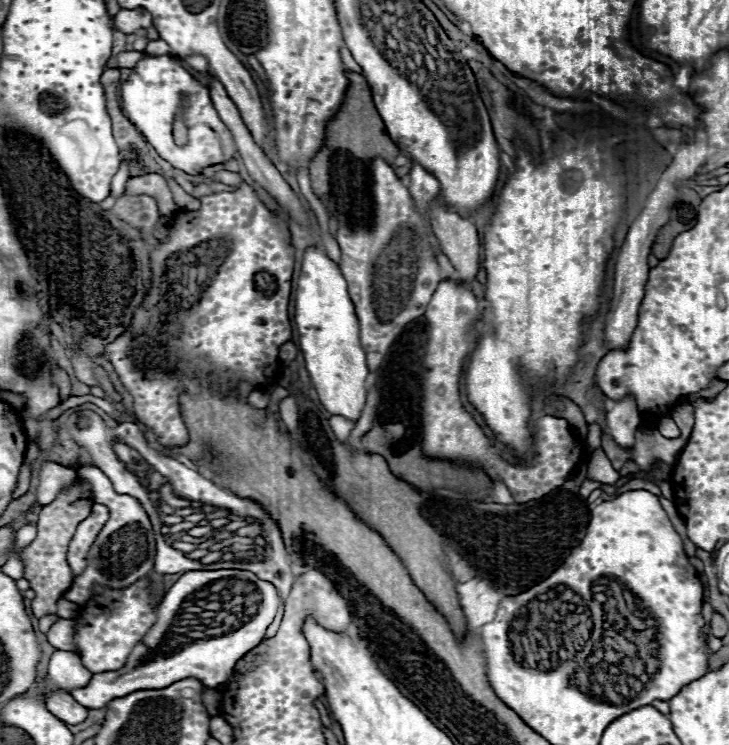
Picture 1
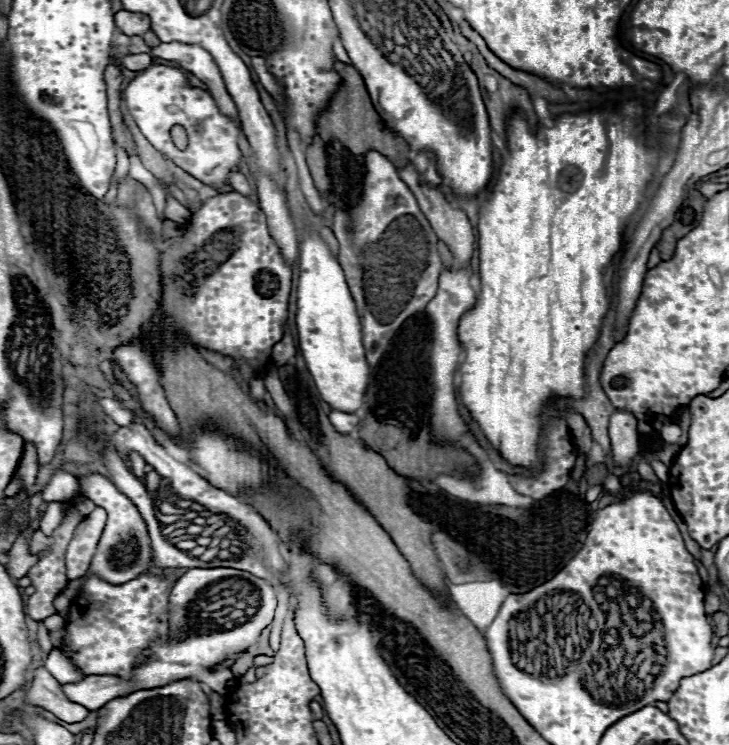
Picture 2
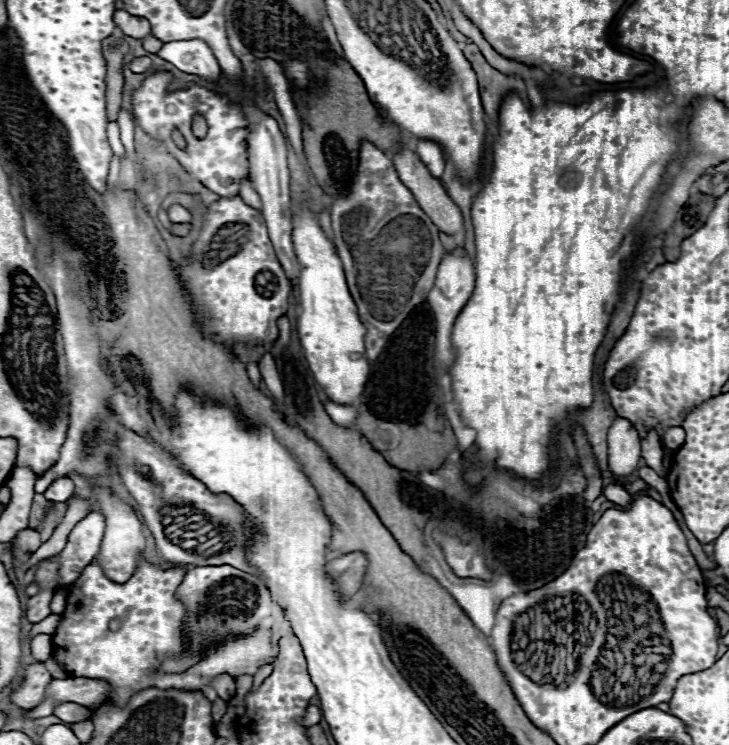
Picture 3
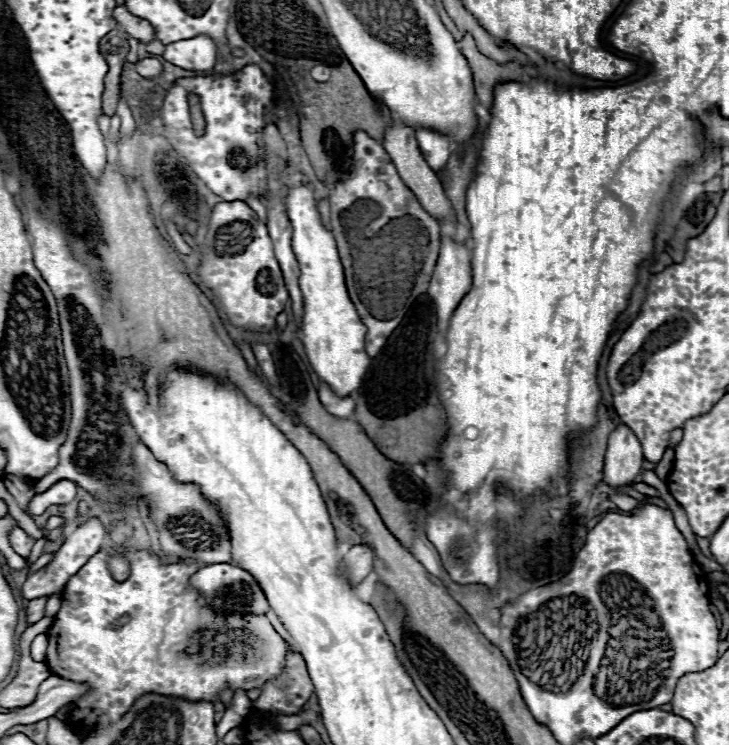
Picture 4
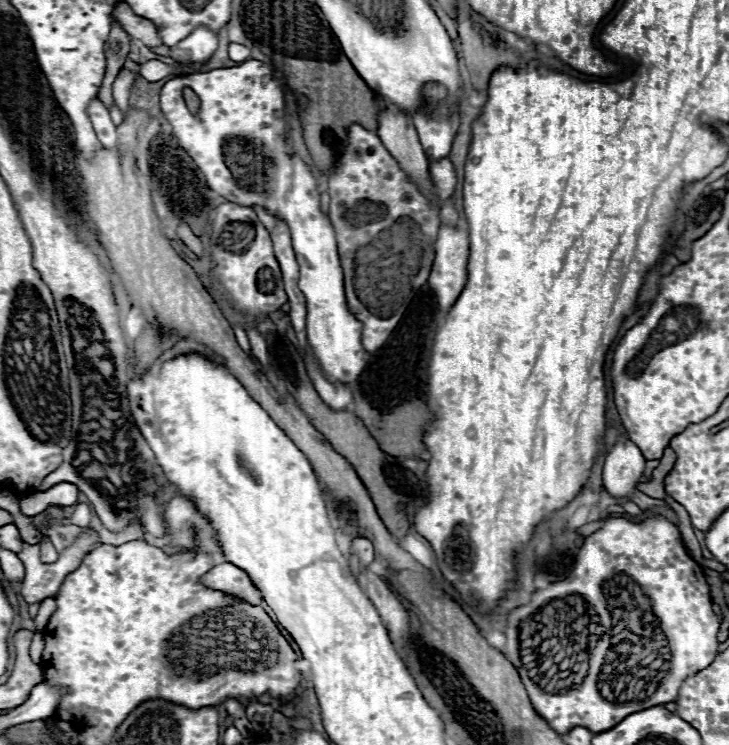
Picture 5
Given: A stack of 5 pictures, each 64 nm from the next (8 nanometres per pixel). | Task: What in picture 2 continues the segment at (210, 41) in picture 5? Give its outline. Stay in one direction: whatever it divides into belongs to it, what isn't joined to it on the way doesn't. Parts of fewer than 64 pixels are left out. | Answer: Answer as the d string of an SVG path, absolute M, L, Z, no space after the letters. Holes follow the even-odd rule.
M162 42L160 46L152 48L152 54L170 62L176 62L180 68L192 72L194 76L198 76L210 90L210 94L214 96L218 108L222 110L222 114L238 120L238 110L236 104L232 102L230 94L224 88L220 70L214 62L214 58L196 44L182 44L182 42Z

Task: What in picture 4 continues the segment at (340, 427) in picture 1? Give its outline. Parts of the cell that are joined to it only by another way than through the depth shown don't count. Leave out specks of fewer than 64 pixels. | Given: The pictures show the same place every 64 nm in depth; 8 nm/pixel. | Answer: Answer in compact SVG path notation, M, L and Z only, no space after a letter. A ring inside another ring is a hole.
M320 382L320 388L318 388L318 396L322 400L322 404L326 406L326 410L334 416L340 416L340 418L350 418L352 416L352 410L354 410L354 398L352 396L344 396L340 398L336 392L330 390L328 384Z

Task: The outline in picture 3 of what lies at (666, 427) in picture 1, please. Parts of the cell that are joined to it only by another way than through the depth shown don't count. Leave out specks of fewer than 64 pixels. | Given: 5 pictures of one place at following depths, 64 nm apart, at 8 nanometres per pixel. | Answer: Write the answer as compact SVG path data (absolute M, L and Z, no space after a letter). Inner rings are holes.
M674 426L674 428L668 428L666 436L664 436L665 446L668 450L676 451L685 440L685 431L680 426Z

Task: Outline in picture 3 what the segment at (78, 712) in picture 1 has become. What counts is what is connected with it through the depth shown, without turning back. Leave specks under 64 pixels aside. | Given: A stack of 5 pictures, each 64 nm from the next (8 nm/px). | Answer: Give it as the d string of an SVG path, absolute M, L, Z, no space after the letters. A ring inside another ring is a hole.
M28 664L24 670L24 680L8 696L10 704L16 704L24 710L38 706L44 700L44 690L50 680L52 676L44 664ZM64 702L64 704L56 706L54 716L58 716L62 722L74 724L74 722L80 722L80 720L88 720L90 712L88 712L86 706L76 706L74 702Z

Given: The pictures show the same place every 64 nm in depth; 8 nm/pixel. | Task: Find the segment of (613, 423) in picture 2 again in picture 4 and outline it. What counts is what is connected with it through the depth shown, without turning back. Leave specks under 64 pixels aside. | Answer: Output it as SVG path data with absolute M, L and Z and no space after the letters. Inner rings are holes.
M618 426L608 440L608 452L604 460L604 482L614 490L630 486L642 472L642 462L644 456L638 438L628 426Z

